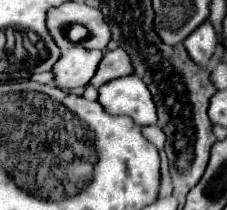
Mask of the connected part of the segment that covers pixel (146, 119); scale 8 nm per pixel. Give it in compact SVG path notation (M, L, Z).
M136 74L116 78L110 84L102 84L98 92L98 102L104 106L104 110L108 110L108 114L130 116L140 126L150 126L156 122L156 106L152 102L152 94L148 92L144 80L140 80Z

